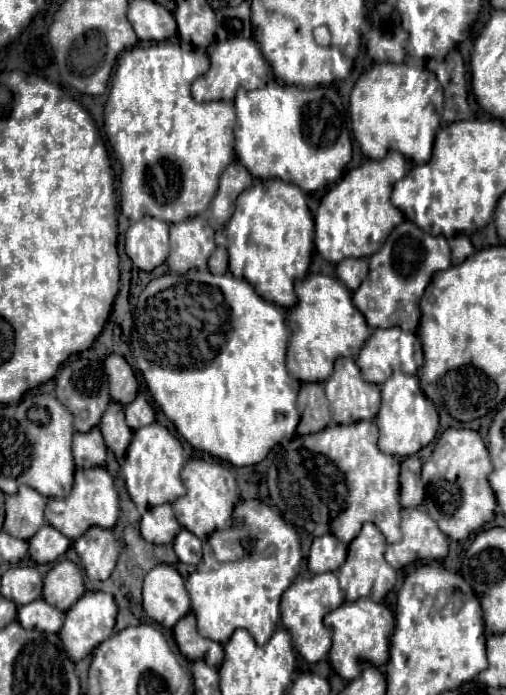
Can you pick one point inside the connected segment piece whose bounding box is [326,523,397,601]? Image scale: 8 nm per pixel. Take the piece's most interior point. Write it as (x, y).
(365, 573)

